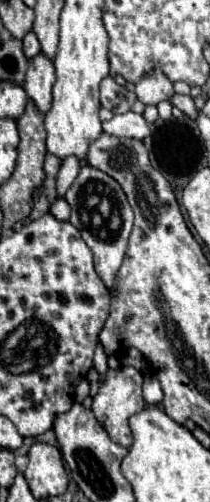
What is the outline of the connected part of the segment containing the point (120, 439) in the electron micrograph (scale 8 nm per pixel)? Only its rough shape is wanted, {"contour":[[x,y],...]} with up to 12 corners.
{"contour":[[136,367],[108,369],[92,411],[110,439],[132,445],[130,415],[146,407]]}

